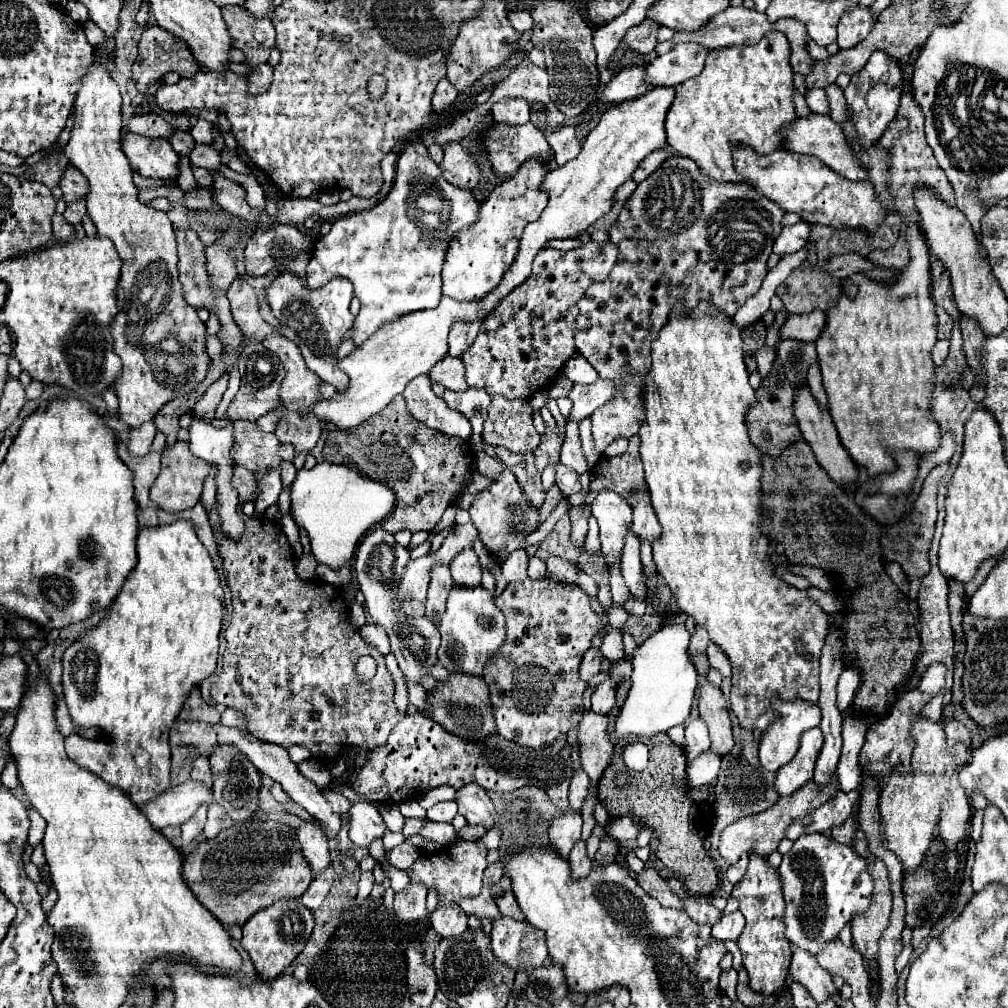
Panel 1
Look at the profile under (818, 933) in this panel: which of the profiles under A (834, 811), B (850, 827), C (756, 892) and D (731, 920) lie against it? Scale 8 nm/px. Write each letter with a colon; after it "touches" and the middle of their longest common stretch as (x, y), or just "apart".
A: touches (810, 833)
B: touches (837, 840)
C: touches (784, 908)
D: apart

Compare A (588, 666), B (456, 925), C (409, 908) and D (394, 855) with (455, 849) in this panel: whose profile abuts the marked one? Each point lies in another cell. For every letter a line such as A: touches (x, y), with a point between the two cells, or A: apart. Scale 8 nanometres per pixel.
A: apart
B: touches (447, 904)
C: touches (421, 882)
D: touches (414, 862)

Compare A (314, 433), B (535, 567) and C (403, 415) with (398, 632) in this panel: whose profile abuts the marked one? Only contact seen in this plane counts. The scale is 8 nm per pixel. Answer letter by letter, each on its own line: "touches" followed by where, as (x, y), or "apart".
A: apart
B: apart
C: touches (386, 530)

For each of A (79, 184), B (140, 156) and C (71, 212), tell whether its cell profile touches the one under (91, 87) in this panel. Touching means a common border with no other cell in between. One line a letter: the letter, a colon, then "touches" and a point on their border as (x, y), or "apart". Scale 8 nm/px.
A: touches (82, 176)
B: touches (125, 154)
C: touches (85, 205)

